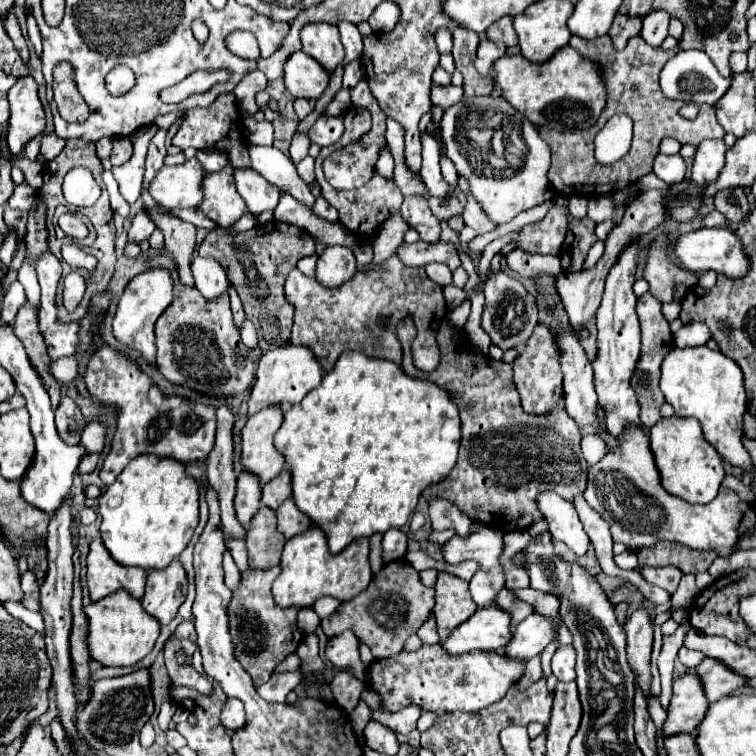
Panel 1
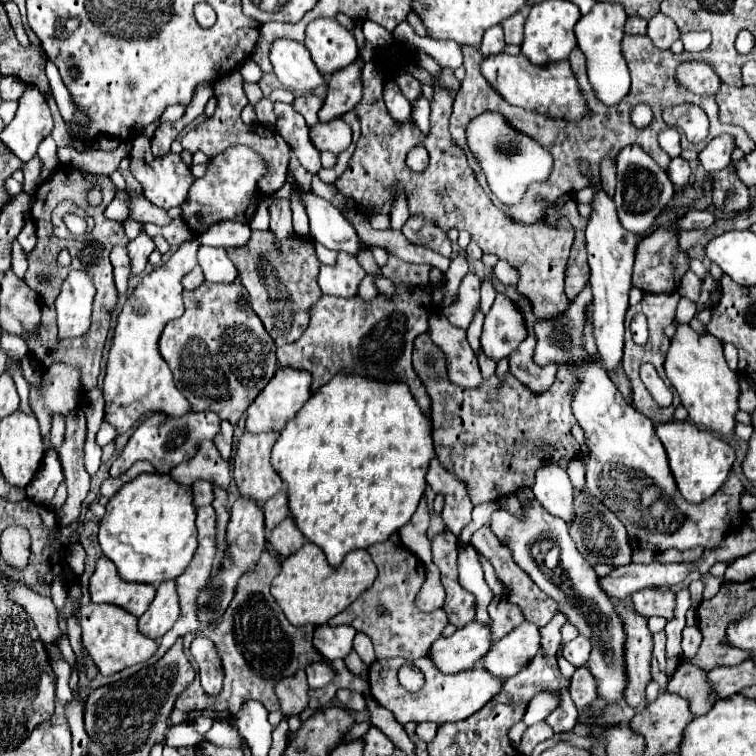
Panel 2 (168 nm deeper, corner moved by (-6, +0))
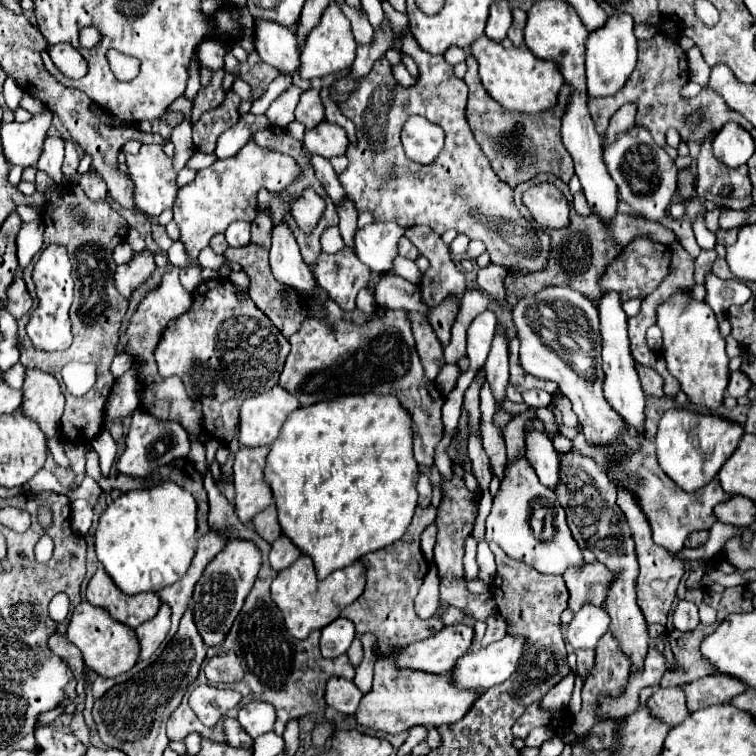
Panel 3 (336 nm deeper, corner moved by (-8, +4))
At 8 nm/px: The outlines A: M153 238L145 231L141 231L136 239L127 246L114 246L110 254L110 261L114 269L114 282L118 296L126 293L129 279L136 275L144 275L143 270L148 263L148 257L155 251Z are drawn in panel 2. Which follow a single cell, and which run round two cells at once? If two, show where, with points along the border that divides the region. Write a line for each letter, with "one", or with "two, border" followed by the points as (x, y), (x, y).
A: two, border (126, 246), (125, 248), (130, 260), (130, 277)

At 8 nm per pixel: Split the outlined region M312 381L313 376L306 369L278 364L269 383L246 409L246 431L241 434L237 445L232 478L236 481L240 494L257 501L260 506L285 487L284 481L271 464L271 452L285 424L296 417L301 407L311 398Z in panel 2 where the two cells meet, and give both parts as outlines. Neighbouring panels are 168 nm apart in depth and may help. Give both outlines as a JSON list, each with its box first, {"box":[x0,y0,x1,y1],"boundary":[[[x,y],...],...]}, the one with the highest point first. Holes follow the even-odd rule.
[{"box":[246,364,313,434],"boundary":[[[278,364],[269,383],[265,385],[261,393],[257,394],[253,403],[246,409],[246,431],[262,433],[272,430],[279,434],[285,428],[285,424],[296,417],[301,407],[311,398],[312,381],[313,376],[306,369]]]},{"box":[232,430,285,506],"boundary":[[[272,430],[262,433],[244,431],[237,445],[237,455],[234,457],[232,478],[236,481],[240,494],[257,501],[260,506],[285,487],[284,481],[281,480],[279,473],[271,464],[271,452],[277,439],[277,432]]]}]

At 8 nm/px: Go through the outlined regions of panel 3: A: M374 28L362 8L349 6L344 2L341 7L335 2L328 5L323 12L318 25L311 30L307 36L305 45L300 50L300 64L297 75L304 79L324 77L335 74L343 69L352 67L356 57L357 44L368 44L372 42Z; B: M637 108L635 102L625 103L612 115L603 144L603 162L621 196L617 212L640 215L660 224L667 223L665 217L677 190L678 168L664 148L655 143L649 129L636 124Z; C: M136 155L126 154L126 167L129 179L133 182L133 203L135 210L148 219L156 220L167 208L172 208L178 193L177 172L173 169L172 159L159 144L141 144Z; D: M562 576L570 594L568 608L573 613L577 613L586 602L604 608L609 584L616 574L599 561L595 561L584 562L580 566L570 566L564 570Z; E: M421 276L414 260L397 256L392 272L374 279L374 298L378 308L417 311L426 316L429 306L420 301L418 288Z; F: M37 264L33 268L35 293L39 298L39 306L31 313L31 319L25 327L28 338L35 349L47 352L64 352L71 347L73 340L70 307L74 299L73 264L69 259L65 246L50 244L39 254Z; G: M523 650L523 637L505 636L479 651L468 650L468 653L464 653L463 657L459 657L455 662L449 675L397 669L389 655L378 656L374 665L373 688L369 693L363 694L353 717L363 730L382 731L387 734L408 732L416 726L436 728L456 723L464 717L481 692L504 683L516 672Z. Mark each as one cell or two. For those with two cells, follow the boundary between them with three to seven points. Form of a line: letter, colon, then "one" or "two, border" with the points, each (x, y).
A: two, border (340, 7), (350, 24), (352, 36), (357, 43)
B: two, border (635, 124), (632, 123), (604, 146)
C: one
D: one
E: two, border (392, 272), (405, 278), (417, 286)
F: one
G: two, border (449, 675), (448, 681), (454, 687), (480, 692)

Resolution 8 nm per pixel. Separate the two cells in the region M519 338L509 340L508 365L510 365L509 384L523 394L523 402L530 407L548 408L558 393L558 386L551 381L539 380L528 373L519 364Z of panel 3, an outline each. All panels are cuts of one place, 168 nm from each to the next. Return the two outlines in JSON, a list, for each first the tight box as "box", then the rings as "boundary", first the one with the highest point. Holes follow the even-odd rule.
[{"box":[508,338,558,396],"boundary":[[[519,338],[509,340],[508,344],[508,365],[510,365],[510,379],[509,384],[523,394],[529,389],[542,389],[552,396],[557,395],[558,386],[551,381],[539,380],[528,373],[524,373],[524,369],[520,368],[519,364]]]},{"box":[523,389,553,408],"boundary":[[[529,389],[523,392],[523,402],[530,407],[535,408],[548,408],[552,406],[553,397],[542,389]]]}]

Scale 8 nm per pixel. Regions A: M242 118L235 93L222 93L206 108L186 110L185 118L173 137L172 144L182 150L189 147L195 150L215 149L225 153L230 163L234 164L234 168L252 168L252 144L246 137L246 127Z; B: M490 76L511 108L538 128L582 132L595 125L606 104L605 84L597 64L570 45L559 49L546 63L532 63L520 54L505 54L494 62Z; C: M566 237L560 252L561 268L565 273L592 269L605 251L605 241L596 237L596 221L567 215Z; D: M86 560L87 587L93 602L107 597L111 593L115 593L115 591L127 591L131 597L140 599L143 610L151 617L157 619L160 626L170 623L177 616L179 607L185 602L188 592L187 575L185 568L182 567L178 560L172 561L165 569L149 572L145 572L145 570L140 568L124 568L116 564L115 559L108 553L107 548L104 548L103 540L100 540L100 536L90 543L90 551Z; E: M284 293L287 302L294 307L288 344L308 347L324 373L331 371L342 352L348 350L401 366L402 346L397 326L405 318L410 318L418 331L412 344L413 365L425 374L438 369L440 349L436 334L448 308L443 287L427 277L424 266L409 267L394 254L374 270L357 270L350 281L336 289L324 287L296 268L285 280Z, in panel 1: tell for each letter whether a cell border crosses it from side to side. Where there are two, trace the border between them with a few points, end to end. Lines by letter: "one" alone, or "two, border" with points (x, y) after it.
A: one
B: one
C: two, border (598, 239), (586, 252), (582, 269)
D: two, border (148, 572), (145, 586), (141, 599)
E: one

